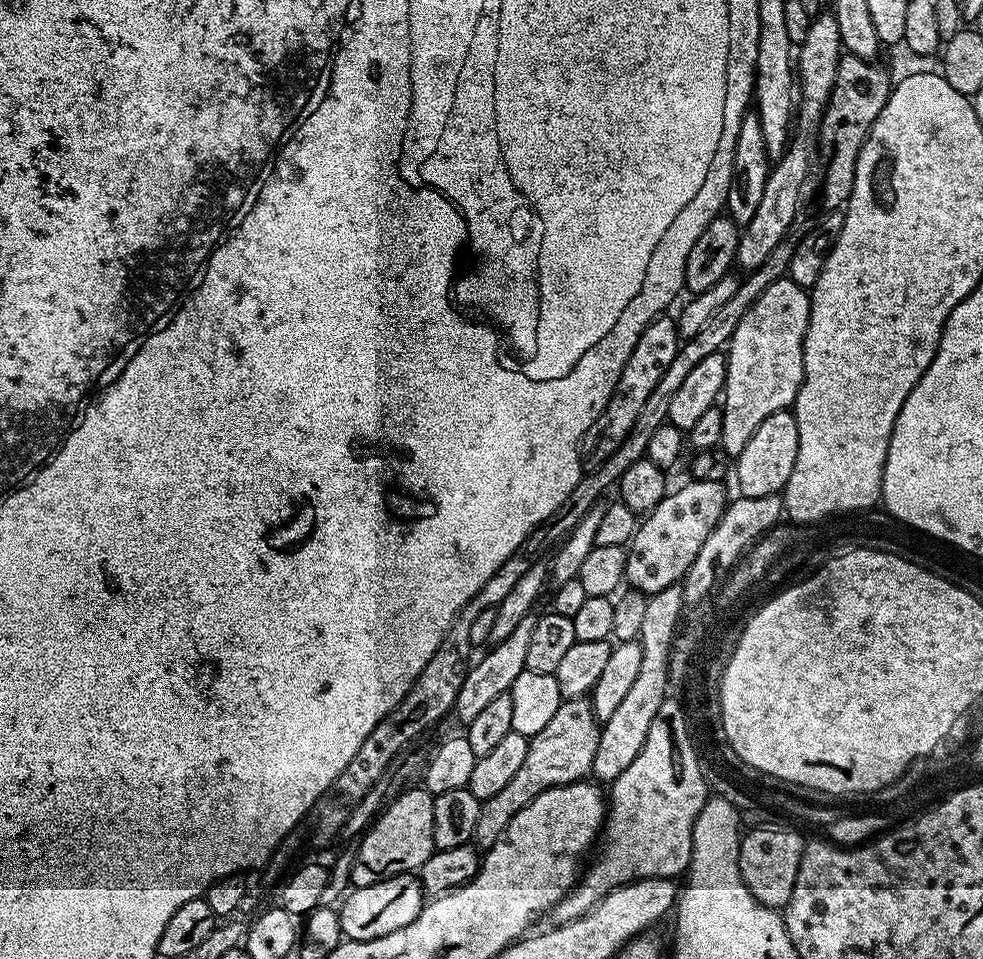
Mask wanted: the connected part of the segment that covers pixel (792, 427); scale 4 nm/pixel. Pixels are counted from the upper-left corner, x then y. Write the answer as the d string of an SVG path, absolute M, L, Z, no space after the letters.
M791 411L775 412L762 422L758 422L758 430L750 434L750 442L742 446L742 454L735 457L736 484L734 480L734 492L740 498L762 498L771 500L779 497L780 491L786 486L786 478L790 478L796 447L798 446L798 430L796 418Z

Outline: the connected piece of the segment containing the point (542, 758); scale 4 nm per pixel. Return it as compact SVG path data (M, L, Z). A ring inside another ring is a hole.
M591 699L564 700L554 713L554 718L536 736L528 741L526 759L514 773L514 778L494 798L483 801L478 814L478 826L474 826L474 843L477 849L487 850L500 841L508 823L538 794L563 784L575 784L592 771L594 750L598 750L601 725L592 709Z

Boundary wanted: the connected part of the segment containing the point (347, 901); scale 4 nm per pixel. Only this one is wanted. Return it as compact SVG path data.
M403 872L382 882L374 882L370 886L352 888L343 897L338 908L340 925L344 936L350 940L382 938L386 934L394 934L394 930L402 930L402 926L410 926L410 922L418 918L425 903L426 893L419 879L415 875Z

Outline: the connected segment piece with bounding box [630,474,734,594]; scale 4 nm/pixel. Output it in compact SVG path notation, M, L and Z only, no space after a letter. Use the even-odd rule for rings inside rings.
M717 474L701 484L685 483L684 488L673 487L637 527L630 544L630 572L653 594L677 591L706 542L710 542L718 526L722 526L722 518L726 518L728 505L734 499L729 481L727 484L722 476Z

